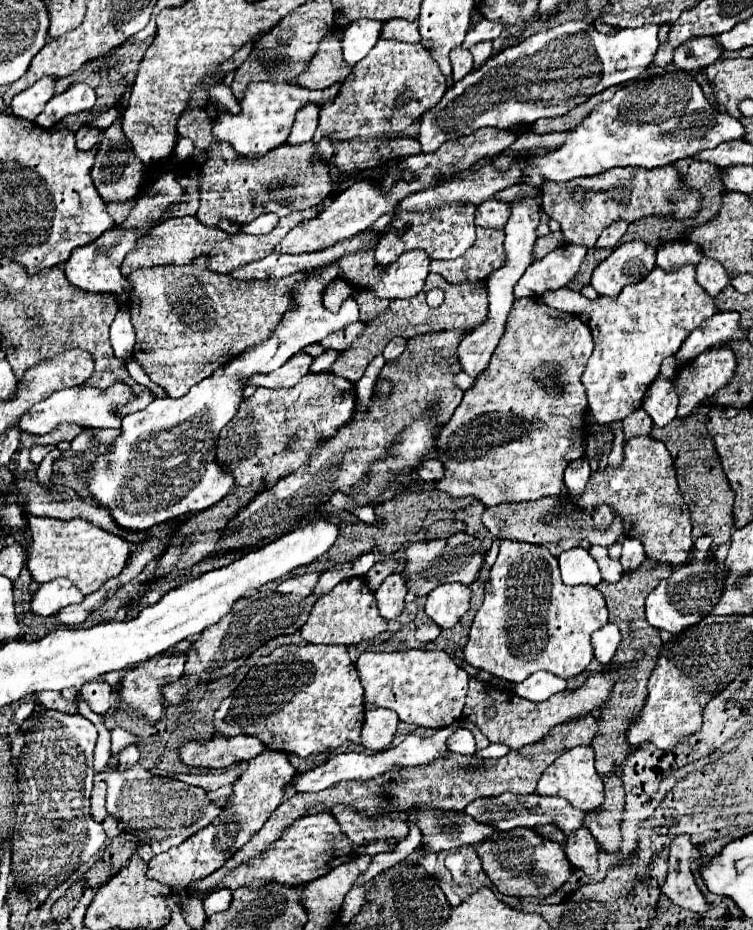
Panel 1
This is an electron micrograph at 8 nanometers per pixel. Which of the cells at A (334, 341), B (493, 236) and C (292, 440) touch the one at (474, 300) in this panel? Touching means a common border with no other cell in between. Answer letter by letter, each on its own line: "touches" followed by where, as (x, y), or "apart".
A: touches (354, 341)
B: touches (456, 282)
C: touches (342, 376)

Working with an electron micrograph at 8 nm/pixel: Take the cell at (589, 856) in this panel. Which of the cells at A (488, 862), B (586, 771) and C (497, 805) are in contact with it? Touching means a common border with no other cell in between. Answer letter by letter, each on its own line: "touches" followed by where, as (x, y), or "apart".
A: touches (567, 858)
B: apart
C: touches (576, 831)

